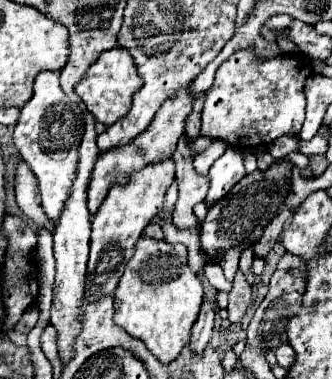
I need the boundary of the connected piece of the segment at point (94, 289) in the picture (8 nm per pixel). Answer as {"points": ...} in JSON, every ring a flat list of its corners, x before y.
{"points":[[172,158,160,160,132,174,126,186,112,186,106,200,92,216,92,238,90,238,90,258,86,270,86,296,112,294,120,282,126,260,134,254,134,244,142,236,146,222,152,222,156,214,162,212,164,194,174,182,174,162]]}

